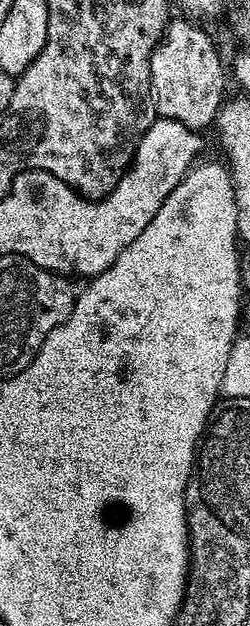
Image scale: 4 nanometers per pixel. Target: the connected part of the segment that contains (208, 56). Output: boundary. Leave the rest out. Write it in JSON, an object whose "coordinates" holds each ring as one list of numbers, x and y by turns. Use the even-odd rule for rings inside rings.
{"coordinates":[[171,20,150,60,150,82,157,116,176,119,176,123,184,123,184,127,195,131,210,129,228,93,226,77,228,81,216,41,190,21]]}

